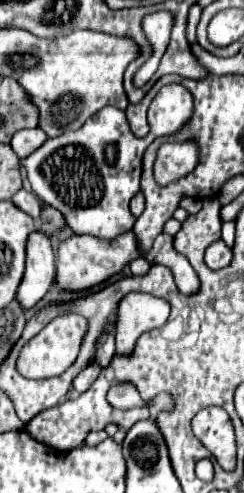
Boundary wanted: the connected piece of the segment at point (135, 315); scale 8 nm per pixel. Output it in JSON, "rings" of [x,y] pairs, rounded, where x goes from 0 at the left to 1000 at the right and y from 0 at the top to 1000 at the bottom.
{"rings":[[[533,592],[484,621],[475,649],[475,714],[525,718],[582,673],[672,661],[697,637],[697,617],[672,604],[631,604],[590,592]]]}

